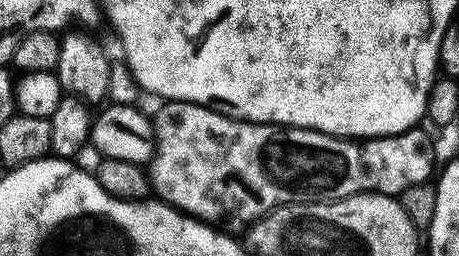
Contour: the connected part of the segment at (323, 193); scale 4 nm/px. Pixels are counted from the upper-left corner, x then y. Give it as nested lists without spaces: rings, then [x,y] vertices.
[[[166,100],[159,106],[162,107],[159,108],[158,115],[153,115],[152,118],[153,154],[148,161],[148,179],[153,193],[161,201],[173,206],[176,210],[182,211],[184,214],[190,215],[191,218],[197,218],[199,222],[207,224],[227,222],[231,226],[231,228],[229,227],[231,231],[238,229],[241,231],[278,206],[288,206],[292,202],[339,202],[340,199],[353,194],[368,194],[371,192],[399,196],[406,189],[412,188],[413,185],[429,183],[436,170],[433,154],[434,143],[431,135],[430,137],[426,135],[422,128],[406,130],[402,134],[387,134],[380,138],[368,138],[357,142],[349,138],[336,138],[332,134],[321,134],[318,130],[302,130],[298,126],[276,126],[269,122],[240,122],[230,118],[227,114],[220,114],[217,110],[209,110],[207,106],[197,106],[191,102]]]

